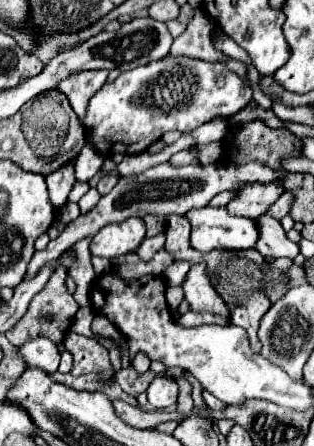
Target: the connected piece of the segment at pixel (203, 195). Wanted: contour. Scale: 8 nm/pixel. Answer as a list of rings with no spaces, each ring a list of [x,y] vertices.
[[[251,162],[245,166],[223,166],[223,164],[209,164],[209,166],[201,166],[201,164],[189,164],[189,166],[181,166],[181,168],[173,168],[171,164],[159,164],[153,166],[141,174],[135,176],[123,176],[119,178],[117,186],[105,194],[97,206],[93,210],[89,210],[87,214],[79,214],[79,218],[71,220],[63,232],[51,240],[47,244],[47,248],[43,252],[35,252],[35,256],[31,258],[31,264],[27,268],[25,278],[35,276],[35,272],[45,266],[47,262],[55,260],[59,254],[63,254],[65,250],[69,250],[75,242],[79,242],[81,238],[93,236],[95,232],[99,232],[99,228],[103,228],[105,224],[113,224],[113,222],[121,222],[127,220],[131,216],[147,216],[147,214],[185,214],[191,208],[203,208],[207,206],[207,202],[225,190],[231,188],[239,188],[247,182],[275,182],[279,178],[279,172]]]

